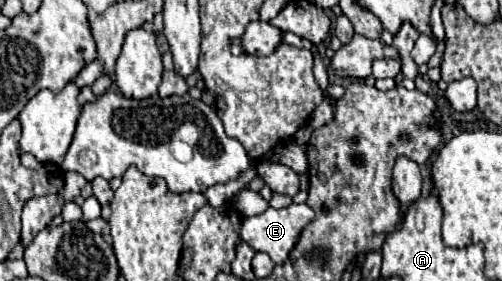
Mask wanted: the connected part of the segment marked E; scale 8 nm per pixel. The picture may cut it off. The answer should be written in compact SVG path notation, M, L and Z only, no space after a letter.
M288 205L288 207L282 207L282 209L274 209L274 207L268 207L264 213L260 215L254 215L254 217L246 217L242 221L242 231L240 231L240 237L244 243L248 243L254 251L264 251L270 255L270 259L274 263L284 263L290 249L294 247L300 231L312 223L314 219L314 211L308 207L308 205Z

